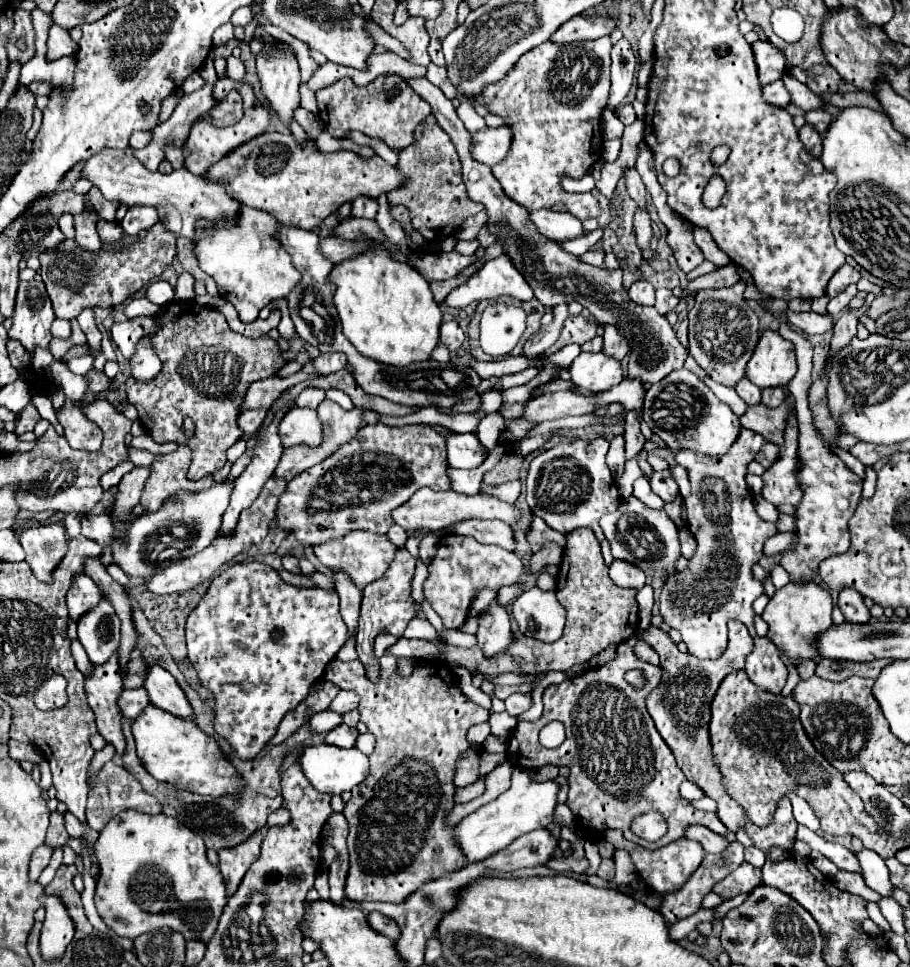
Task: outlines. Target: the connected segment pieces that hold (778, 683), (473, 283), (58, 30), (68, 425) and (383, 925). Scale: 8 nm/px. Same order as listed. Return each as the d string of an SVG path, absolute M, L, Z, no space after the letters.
M743 429L735 445L723 457L705 457L687 449L675 453L677 465L687 469L691 495L685 499L687 527L697 541L687 571L667 575L659 593L659 613L663 623L683 635L683 643L697 659L719 659L727 647L727 621L741 621L751 637L753 651L745 657L745 673L753 683L769 693L781 693L787 683L787 667L777 647L759 637L753 627L753 601L763 595L763 583L753 579L751 567L763 557L763 543L777 533L775 523L763 521L755 511L753 493L747 489L747 465L755 461L765 439L755 431Z
M507 255L487 261L477 273L471 275L471 279L465 285L459 285L447 295L445 305L453 309L465 309L473 301L497 299L501 295L511 295L519 301L533 299L533 289L513 267Z
M51 27L49 29L49 41L47 41L47 59L59 59L63 57L67 51L67 55L75 55L77 53L77 43L69 37L67 29L63 27Z
M65 401L65 407L57 413L57 419L65 427L65 439L73 449L97 451L101 447L103 433L95 423L91 423L83 415L81 405L75 407L69 401Z
M373 911L373 913L369 913L369 925L371 925L375 931L379 931L381 935L397 941L399 931L397 931L397 923L393 923L393 919L387 919L385 915Z

